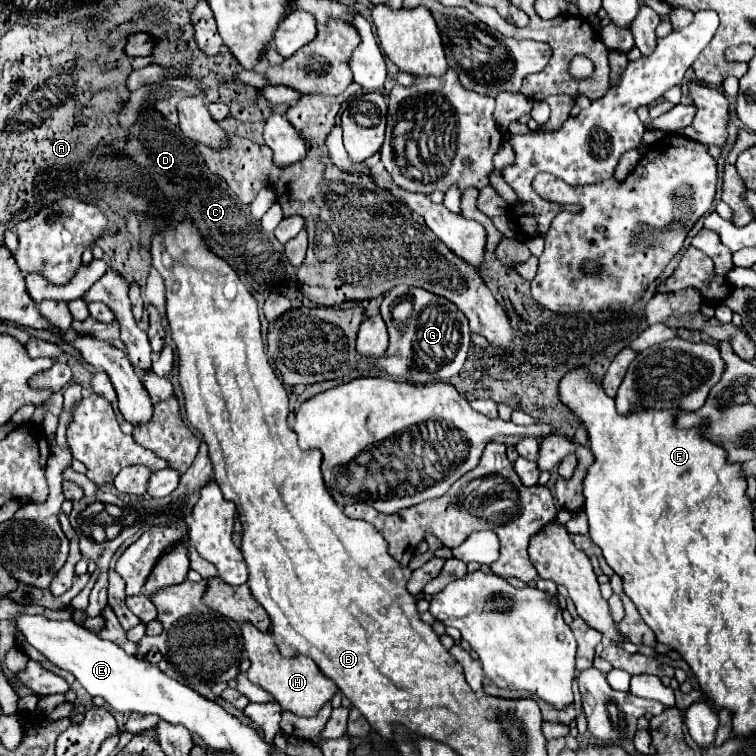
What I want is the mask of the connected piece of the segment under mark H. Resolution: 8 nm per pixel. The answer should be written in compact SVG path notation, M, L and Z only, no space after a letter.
M240 623L240 629L244 637L244 651L250 659L248 679L268 691L280 703L282 709L288 709L296 715L316 715L318 709L338 691L338 687L320 673L320 669L310 657L284 657L274 643L270 631L264 633L252 623Z

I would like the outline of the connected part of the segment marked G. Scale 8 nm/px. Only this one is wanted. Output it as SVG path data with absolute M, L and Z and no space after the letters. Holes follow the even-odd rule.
M394 287L384 295L384 301L380 305L380 315L390 333L390 347L384 359L380 361L358 357L360 371L364 369L386 371L390 377L398 377L410 383L432 383L432 381L448 381L462 369L470 349L468 319L448 299L428 293L426 289L420 289L420 287ZM404 299L412 303L412 313L408 317L406 327L398 329L394 325L390 309Z

